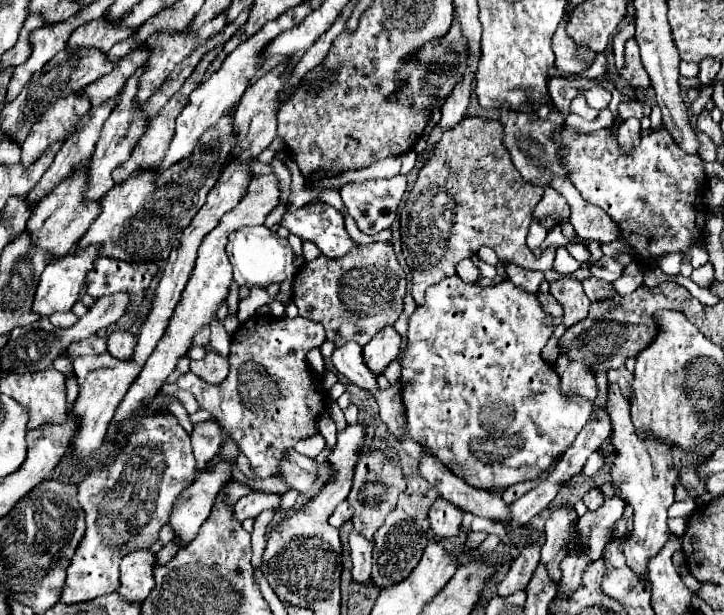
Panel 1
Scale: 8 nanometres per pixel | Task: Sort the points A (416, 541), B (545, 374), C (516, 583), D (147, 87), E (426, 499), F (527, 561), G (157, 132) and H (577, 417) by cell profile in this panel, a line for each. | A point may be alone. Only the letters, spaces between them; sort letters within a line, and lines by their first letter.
A E
B H
C F
D
G

